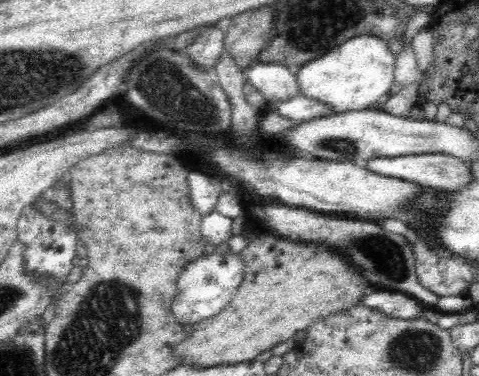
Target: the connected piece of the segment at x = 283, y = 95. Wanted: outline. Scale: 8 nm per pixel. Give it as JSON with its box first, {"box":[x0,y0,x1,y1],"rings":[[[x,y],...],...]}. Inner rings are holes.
{"box":[243,64,299,107],"rings":[[[264,64],[243,69],[245,83],[251,84],[267,100],[269,107],[279,102],[285,102],[291,96],[299,95],[296,75],[281,64]]]}

